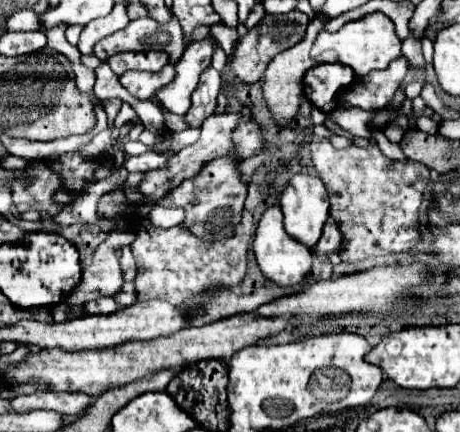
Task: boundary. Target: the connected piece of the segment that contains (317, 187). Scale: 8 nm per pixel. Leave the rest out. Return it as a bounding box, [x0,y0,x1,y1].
[280,175,330,249]

